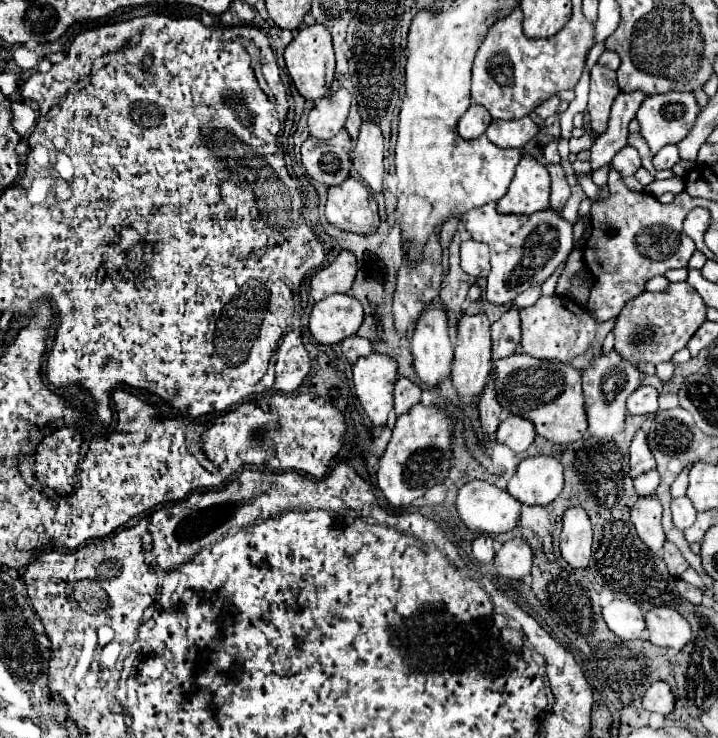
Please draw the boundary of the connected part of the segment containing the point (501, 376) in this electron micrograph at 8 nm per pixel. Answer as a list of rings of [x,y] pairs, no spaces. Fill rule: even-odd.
[[[511,355],[505,359],[497,359],[491,365],[491,375],[495,383],[497,403],[503,411],[519,415],[523,419],[529,419],[535,425],[535,433],[539,437],[545,437],[547,441],[555,445],[569,445],[583,437],[587,429],[587,417],[583,407],[583,395],[581,395],[581,373],[573,367],[567,367],[563,363],[551,363],[551,361],[539,361],[529,355]]]

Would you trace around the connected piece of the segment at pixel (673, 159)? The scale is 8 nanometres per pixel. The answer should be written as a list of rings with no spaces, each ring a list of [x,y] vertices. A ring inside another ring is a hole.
[[[665,145],[665,147],[653,157],[653,167],[655,167],[657,171],[663,171],[663,169],[671,169],[677,161],[679,161],[677,145]]]

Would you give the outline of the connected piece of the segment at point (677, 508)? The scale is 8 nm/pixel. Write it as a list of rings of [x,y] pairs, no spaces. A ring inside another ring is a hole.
[[[687,497],[673,499],[671,511],[673,511],[673,523],[679,531],[685,531],[687,527],[691,527],[691,523],[695,523],[695,513],[697,511],[693,509],[693,503]]]

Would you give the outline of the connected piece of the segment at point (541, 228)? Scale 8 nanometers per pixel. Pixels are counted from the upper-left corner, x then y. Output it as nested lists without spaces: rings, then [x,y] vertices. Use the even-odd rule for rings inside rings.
[[[495,203],[471,209],[461,215],[465,229],[475,241],[483,241],[491,251],[491,273],[487,285],[487,299],[493,305],[507,305],[519,293],[541,287],[553,271],[573,251],[573,227],[551,209],[539,211],[539,215],[499,215]]]

